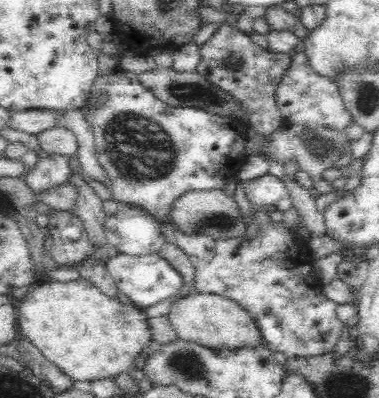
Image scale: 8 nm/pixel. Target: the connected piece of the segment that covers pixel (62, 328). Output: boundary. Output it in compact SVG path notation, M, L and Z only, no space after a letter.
M81 277L71 282L39 280L23 297L17 313L17 330L31 338L43 355L68 374L73 381L115 378L121 372L130 372L141 350L147 348L147 344L154 340L149 316L143 308L122 304L118 297L105 295L99 287L95 286L95 283Z

